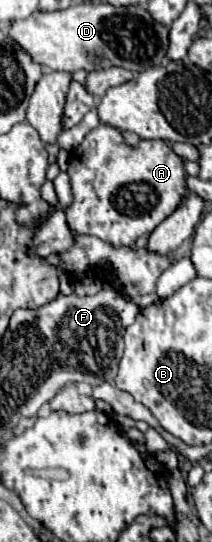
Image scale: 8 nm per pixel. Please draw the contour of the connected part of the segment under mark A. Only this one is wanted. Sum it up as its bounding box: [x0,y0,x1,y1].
[64,123,188,247]

